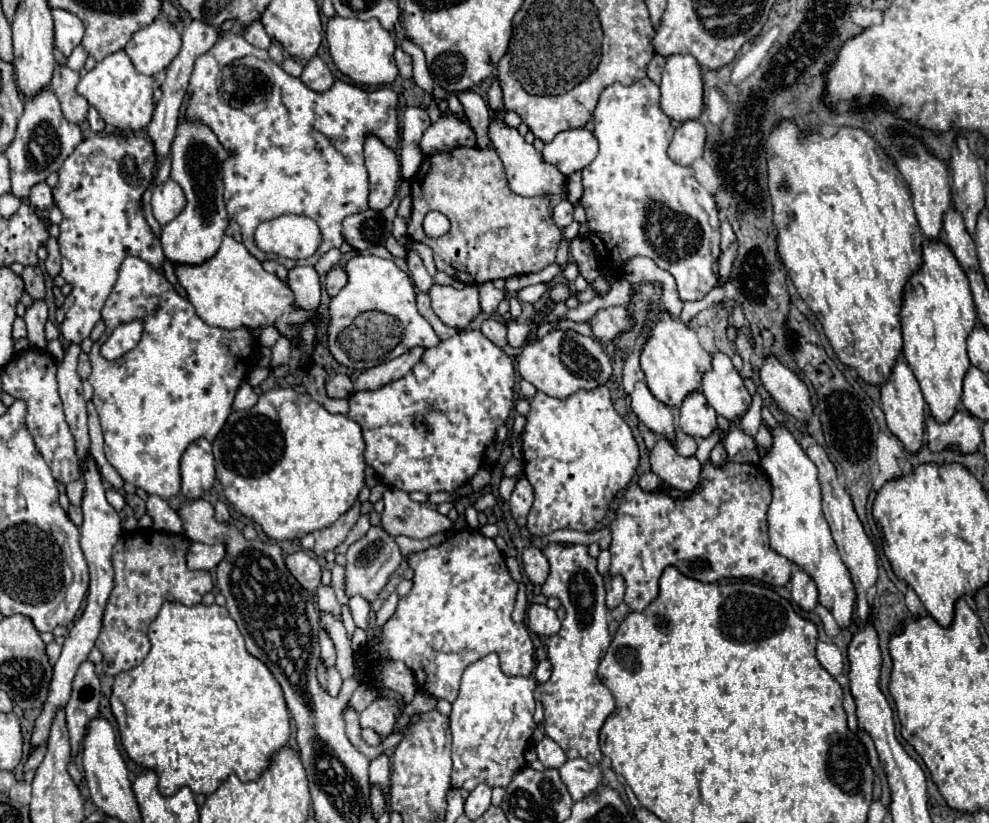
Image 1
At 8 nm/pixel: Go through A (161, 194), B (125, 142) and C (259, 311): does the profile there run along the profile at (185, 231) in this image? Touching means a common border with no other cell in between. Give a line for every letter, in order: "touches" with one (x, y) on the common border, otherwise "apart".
A: touches (184, 201)
B: touches (161, 247)
C: touches (206, 259)

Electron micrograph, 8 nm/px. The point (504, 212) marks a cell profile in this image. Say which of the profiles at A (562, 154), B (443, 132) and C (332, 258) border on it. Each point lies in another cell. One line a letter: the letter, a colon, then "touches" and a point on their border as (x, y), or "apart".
A: apart
B: touches (450, 151)
C: apart

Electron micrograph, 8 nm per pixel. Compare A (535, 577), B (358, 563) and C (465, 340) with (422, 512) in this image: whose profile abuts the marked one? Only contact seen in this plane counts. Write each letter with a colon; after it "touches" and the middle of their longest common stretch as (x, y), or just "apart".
A: apart
B: touches (386, 531)
C: touches (398, 488)

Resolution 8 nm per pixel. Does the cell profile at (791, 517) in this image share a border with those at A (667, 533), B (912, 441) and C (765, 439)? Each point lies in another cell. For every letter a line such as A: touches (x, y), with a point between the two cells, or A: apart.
A: touches (766, 518)
B: apart
C: touches (771, 438)

